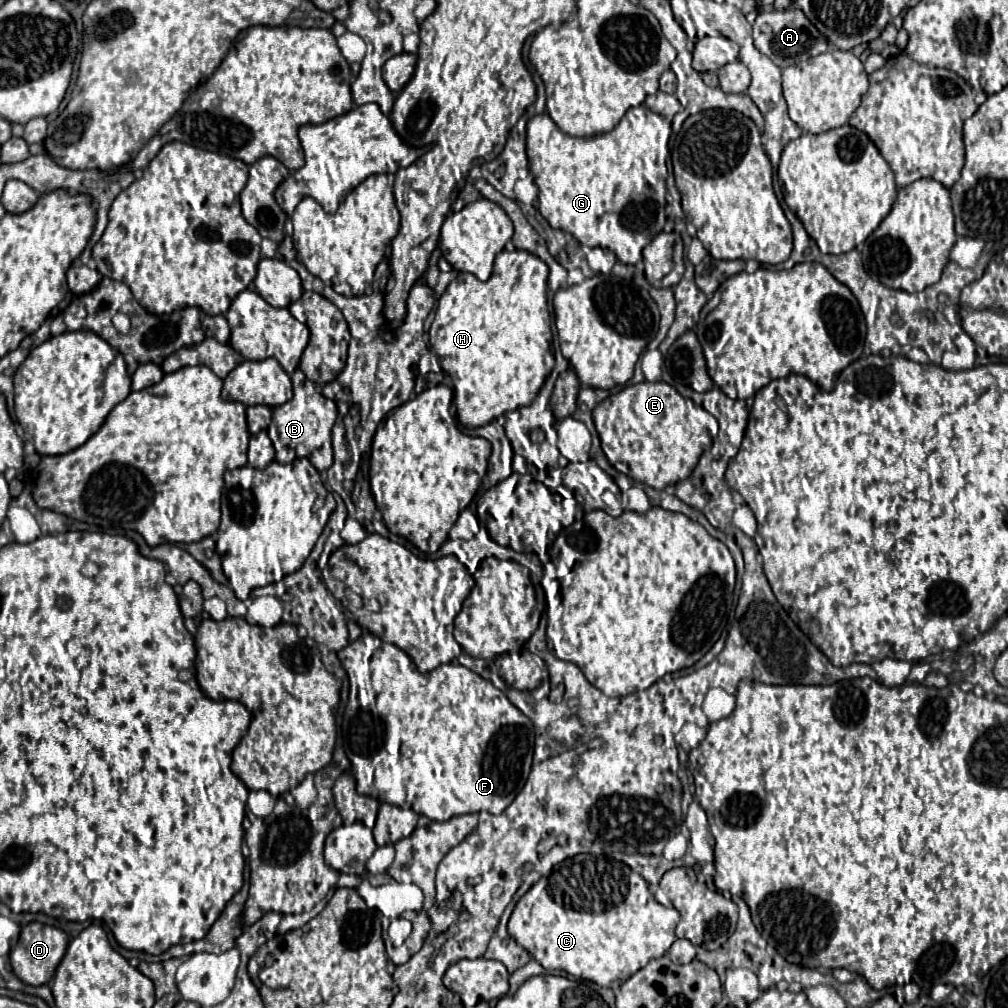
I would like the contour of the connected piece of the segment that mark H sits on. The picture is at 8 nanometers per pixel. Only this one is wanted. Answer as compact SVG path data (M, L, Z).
M502 250L496 256L492 276L486 282L480 282L470 272L460 272L440 296L434 322L428 331L429 345L438 356L442 370L452 378L458 420L464 426L484 426L504 412L528 406L554 368L554 356L550 352L552 330L546 302L546 280L548 266L540 258L526 250Z

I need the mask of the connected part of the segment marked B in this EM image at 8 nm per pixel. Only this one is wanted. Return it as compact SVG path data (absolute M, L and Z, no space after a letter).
M296 370L292 374L294 396L282 406L272 410L272 421L267 428L275 449L275 460L282 464L291 463L296 458L308 458L318 472L332 466L332 426L336 422L338 410L330 398L324 398L316 384L310 382L304 372Z

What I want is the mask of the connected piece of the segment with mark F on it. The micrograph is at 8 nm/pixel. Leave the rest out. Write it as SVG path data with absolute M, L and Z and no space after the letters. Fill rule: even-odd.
M370 632L342 648L338 658L350 678L350 700L344 716L354 716L354 720L342 720L344 750L352 762L360 794L408 806L436 822L480 812L482 808L490 814L500 814L510 806L530 774L534 724L502 690L462 664L442 664L428 674L420 674L404 650L382 642Z

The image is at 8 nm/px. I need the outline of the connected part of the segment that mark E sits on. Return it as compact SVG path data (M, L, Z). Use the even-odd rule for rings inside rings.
M640 382L626 386L600 402L594 412L594 424L608 462L628 478L664 490L686 480L700 456L710 450L719 424L702 406L680 396L666 382Z

